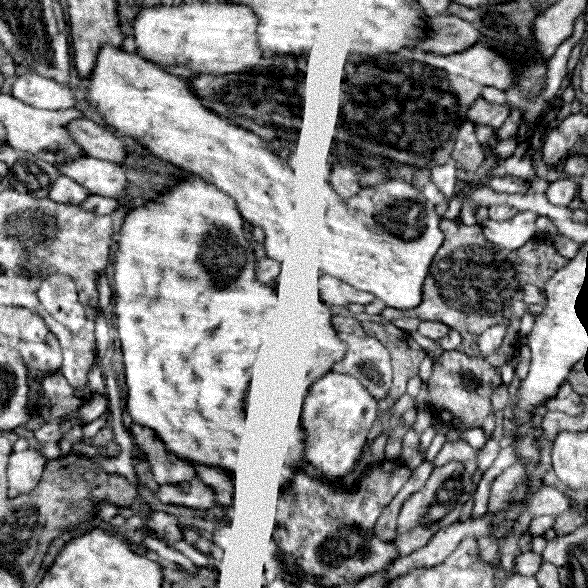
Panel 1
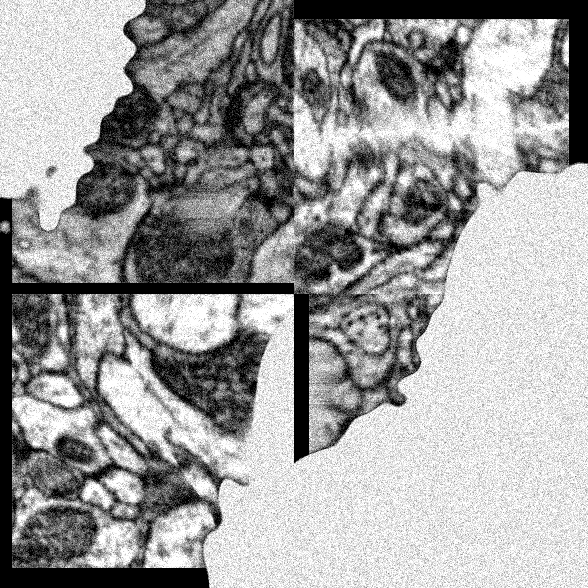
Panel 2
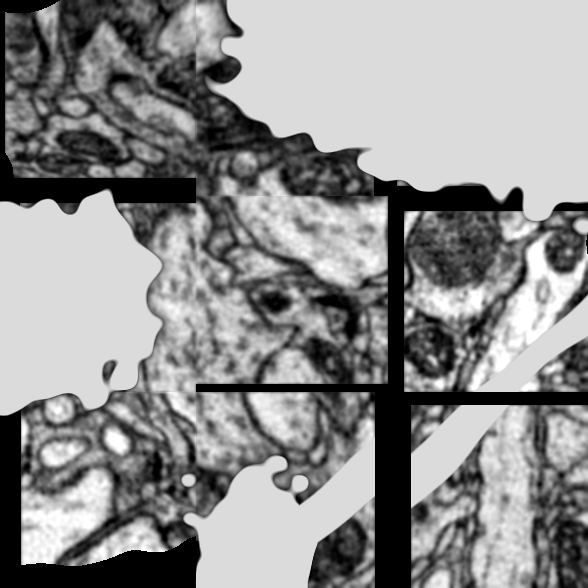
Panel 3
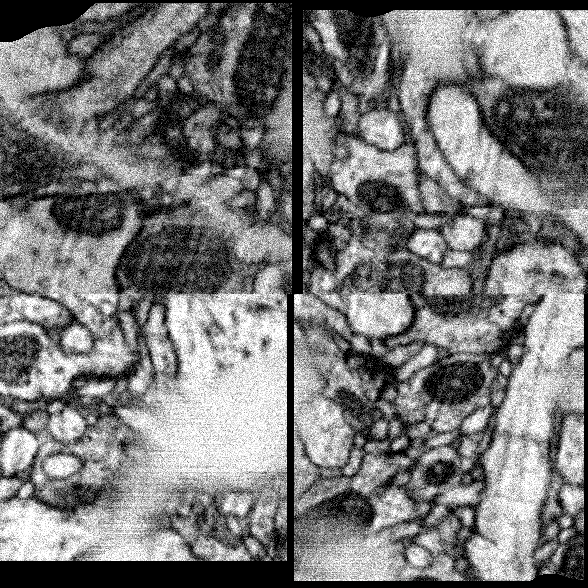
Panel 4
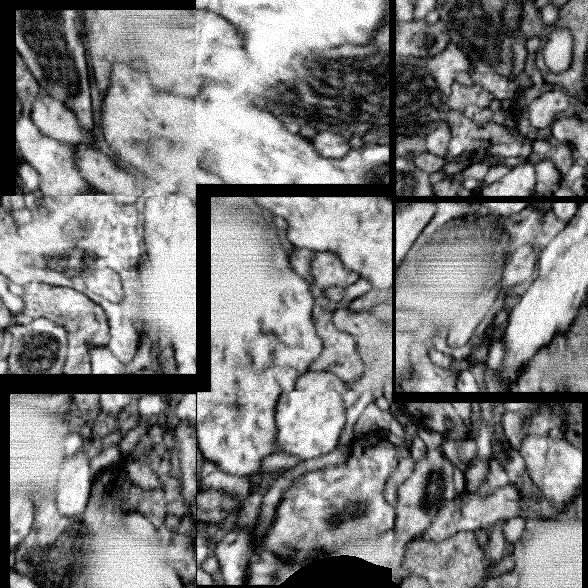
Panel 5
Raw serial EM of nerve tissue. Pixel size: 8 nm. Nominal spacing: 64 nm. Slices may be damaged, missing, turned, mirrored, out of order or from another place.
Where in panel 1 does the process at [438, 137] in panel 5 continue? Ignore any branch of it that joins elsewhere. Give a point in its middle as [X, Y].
[446, 178]

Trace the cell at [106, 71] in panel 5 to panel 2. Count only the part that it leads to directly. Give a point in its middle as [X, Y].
[99, 327]

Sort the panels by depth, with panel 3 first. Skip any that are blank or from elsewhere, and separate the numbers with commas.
3, 4, 2, 1, 5

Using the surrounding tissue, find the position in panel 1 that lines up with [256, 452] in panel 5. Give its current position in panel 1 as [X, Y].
[227, 442]

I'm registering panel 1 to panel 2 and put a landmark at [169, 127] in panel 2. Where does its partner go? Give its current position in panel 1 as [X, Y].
[465, 149]

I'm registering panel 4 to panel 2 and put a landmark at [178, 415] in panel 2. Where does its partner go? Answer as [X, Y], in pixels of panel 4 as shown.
[511, 172]

